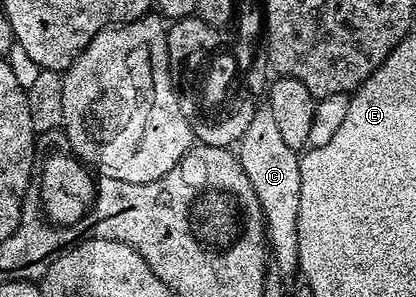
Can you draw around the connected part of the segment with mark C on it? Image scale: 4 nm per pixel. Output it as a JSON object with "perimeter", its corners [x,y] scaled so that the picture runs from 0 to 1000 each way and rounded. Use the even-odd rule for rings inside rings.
{"perimeter":[[[635,350],[623,354],[606,391],[606,418],[567,485],[572,545],[587,566],[596,606],[606,606],[606,646],[625,673],[630,724],[639,744],[644,842],[656,892],[688,929],[716,909],[716,744],[721,741],[721,552],[719,508],[692,485],[654,404],[654,377]]]}

